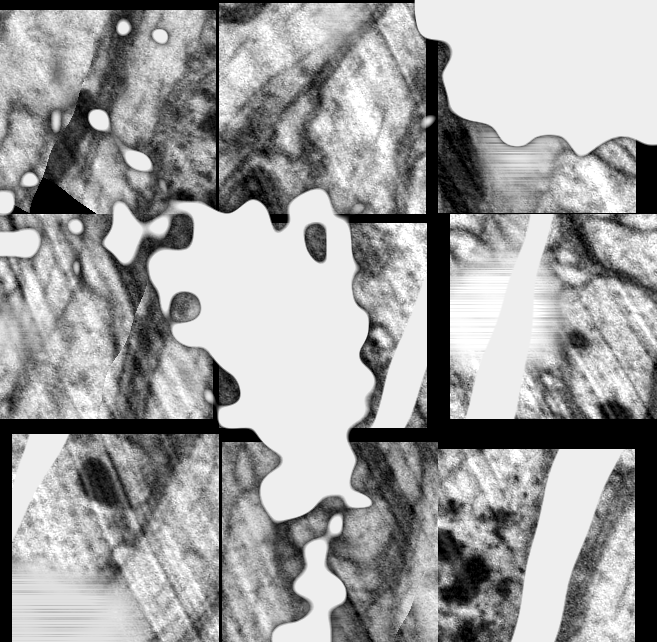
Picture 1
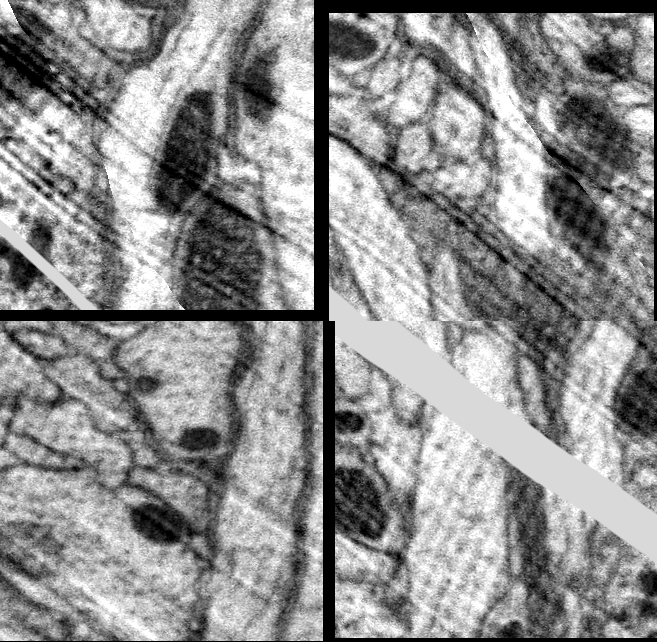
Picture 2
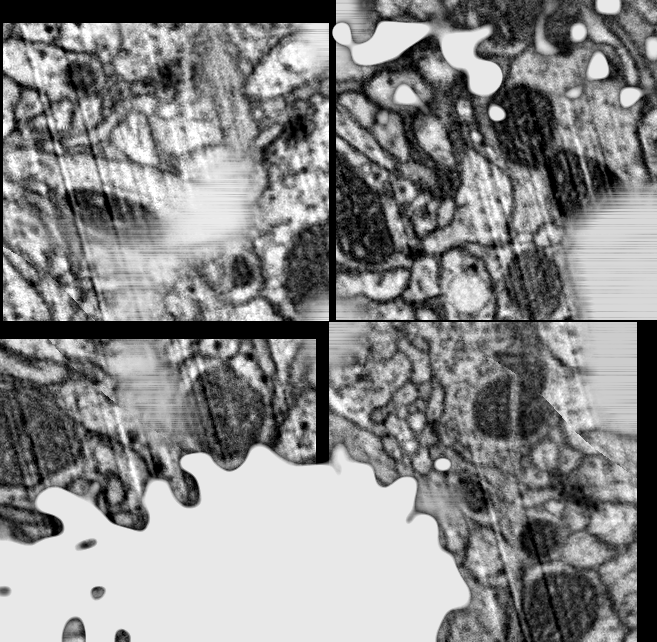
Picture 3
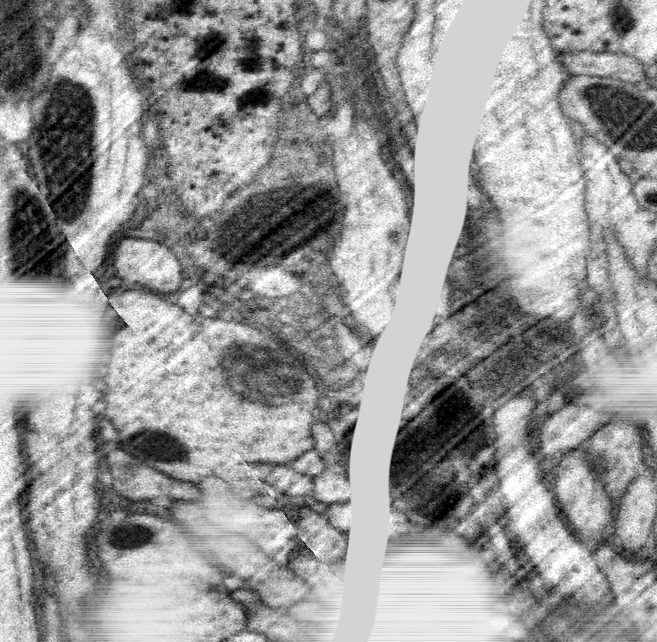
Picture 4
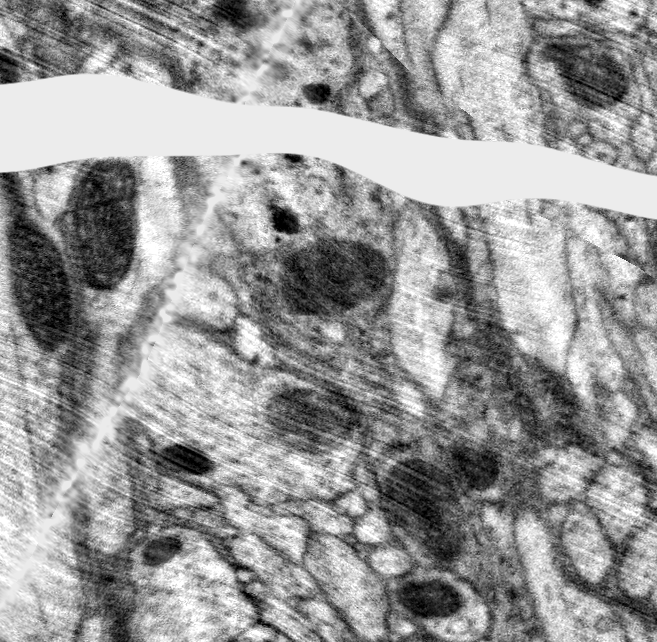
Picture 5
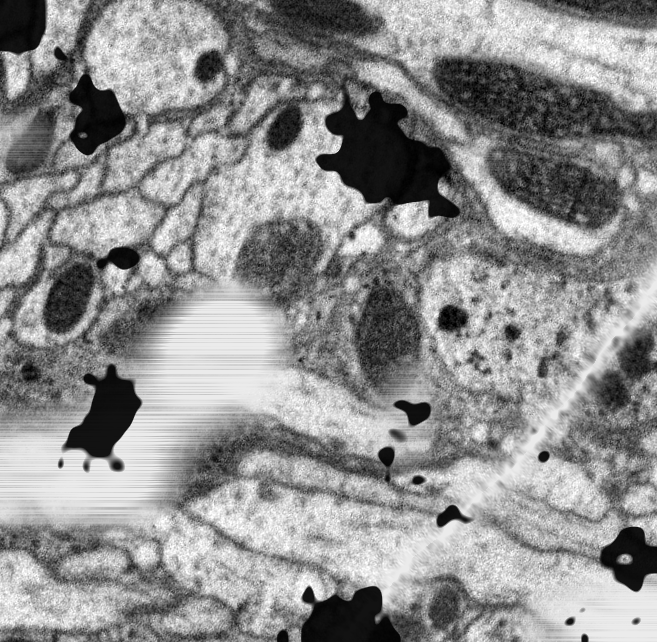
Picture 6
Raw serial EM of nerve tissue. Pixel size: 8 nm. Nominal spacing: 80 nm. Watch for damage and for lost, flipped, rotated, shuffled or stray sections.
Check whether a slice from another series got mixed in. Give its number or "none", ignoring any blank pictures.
3

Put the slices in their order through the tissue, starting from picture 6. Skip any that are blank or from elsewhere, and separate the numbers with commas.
6, 5, 4, 2, 1

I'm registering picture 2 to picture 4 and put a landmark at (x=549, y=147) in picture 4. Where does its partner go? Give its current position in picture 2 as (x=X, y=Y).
(x=439, y=485)

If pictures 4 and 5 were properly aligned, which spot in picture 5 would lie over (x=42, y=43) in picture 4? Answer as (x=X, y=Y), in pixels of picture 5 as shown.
(x=87, y=41)

